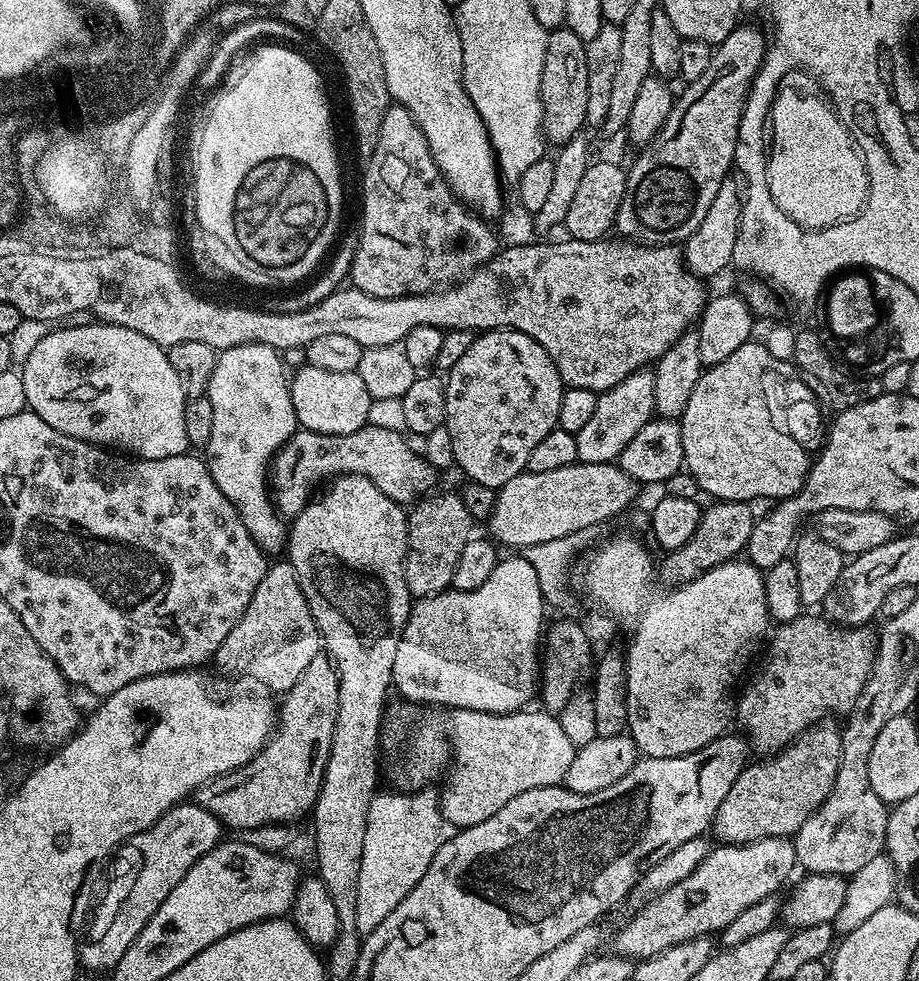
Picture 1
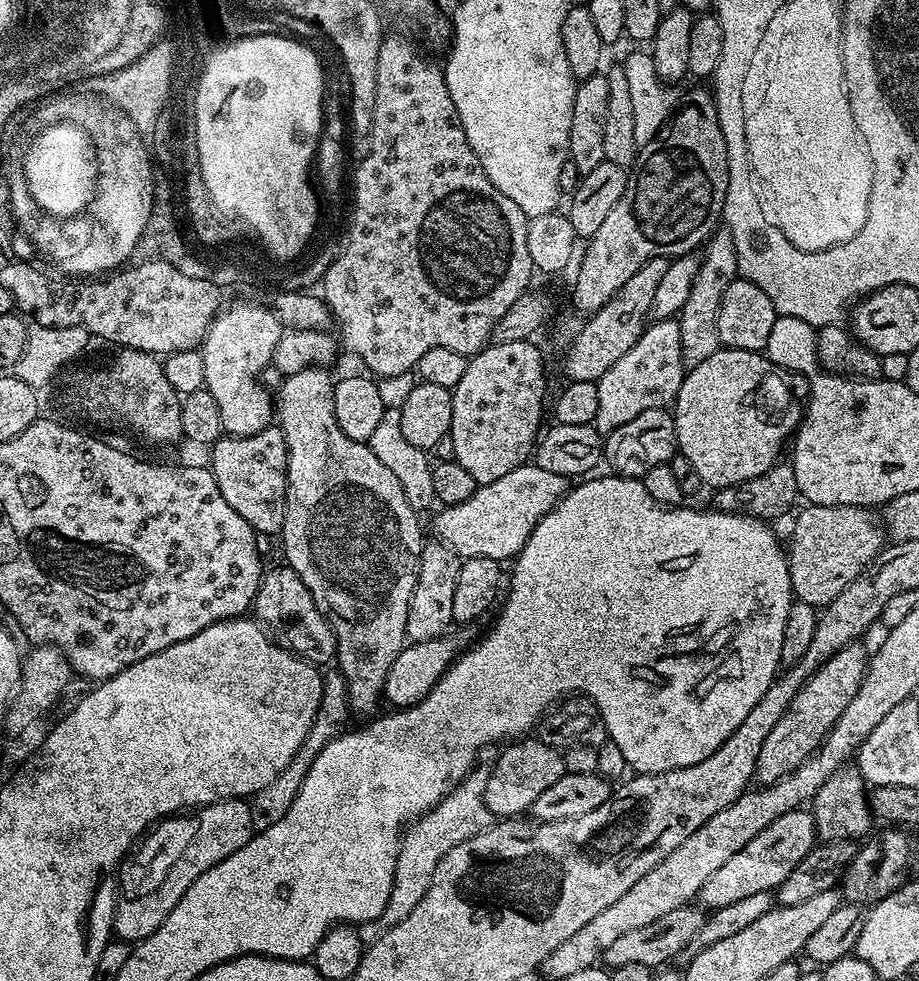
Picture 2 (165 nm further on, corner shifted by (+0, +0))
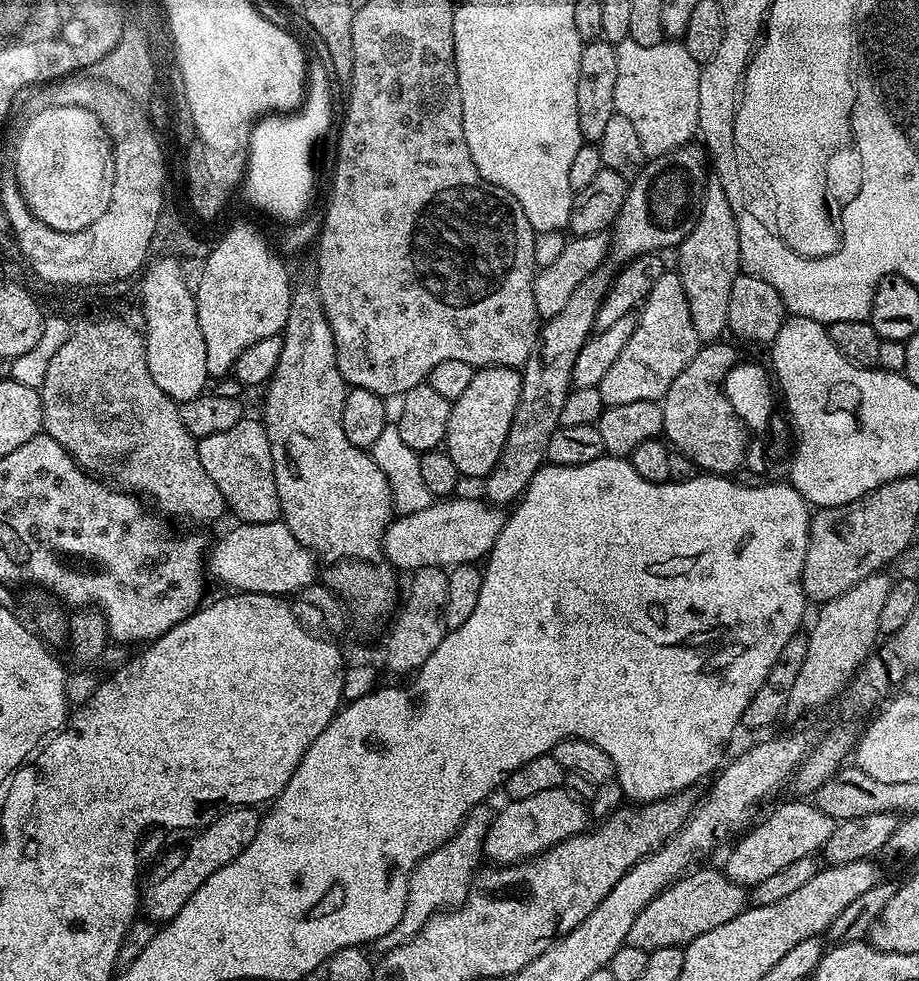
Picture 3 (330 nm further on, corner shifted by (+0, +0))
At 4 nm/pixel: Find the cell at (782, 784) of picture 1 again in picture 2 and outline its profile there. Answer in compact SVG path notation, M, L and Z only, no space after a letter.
M859 643L847 644L842 650L838 650L804 683L802 690L794 694L794 702L790 702L786 714L778 718L774 730L770 730L766 742L762 742L755 774L755 779L761 785L772 784L798 770L798 766L802 766L802 762L820 747L834 722L842 718L842 710L850 706L850 698L858 694L858 686L864 681L864 673L868 671L869 657L866 652L864 656L860 647Z

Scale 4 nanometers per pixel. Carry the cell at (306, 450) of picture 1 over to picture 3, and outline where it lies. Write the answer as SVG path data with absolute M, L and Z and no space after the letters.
M245 418L238 422L238 426L222 430L222 434L199 437L196 449L202 462L202 470L210 474L214 486L218 486L218 490L224 496L225 505L237 516L237 521L257 524L281 519L270 442L259 419Z

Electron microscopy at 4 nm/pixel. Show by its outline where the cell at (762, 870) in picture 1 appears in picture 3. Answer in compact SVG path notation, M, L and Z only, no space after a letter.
M792 798L789 804L778 805L757 828L749 827L739 837L741 840L733 846L732 853L728 856L728 877L734 883L745 886L766 882L766 878L771 878L777 870L790 866L790 862L798 862L798 858L816 856L823 849L830 834L834 834L836 826L837 821L822 814L816 809L815 803L804 798Z

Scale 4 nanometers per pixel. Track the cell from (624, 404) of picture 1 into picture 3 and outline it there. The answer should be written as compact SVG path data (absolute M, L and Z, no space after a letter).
M666 270L650 290L639 309L637 324L630 342L622 354L614 358L606 378L599 389L605 406L626 406L626 402L663 401L674 378L690 366L694 354L702 347L698 330L694 330L694 318L690 318L690 302L686 302L686 290L682 290L679 271Z

